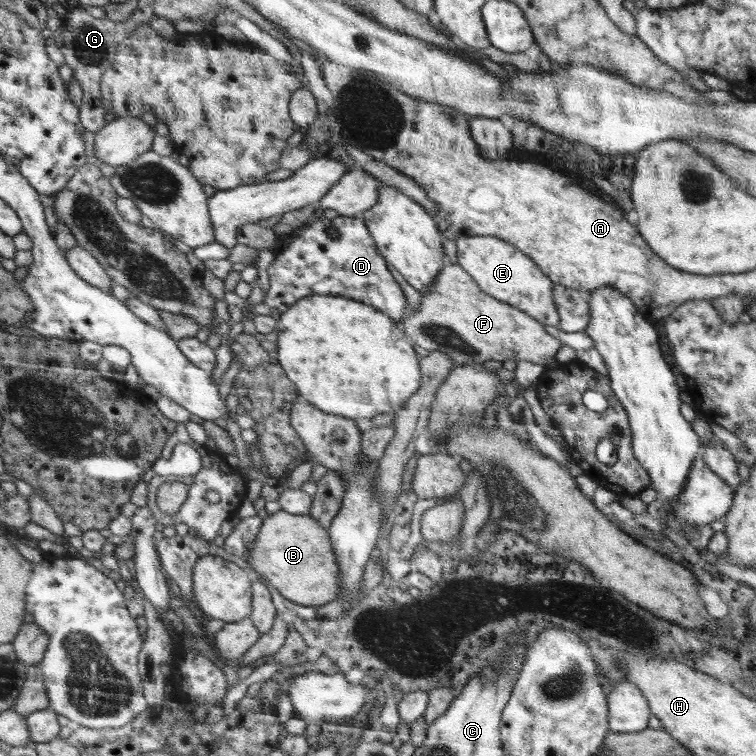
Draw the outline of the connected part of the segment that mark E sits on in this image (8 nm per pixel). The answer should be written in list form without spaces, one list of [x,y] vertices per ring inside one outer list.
[[[466,236],[456,241],[458,264],[466,270],[486,294],[500,302],[518,307],[543,325],[557,327],[560,312],[554,299],[554,282],[537,265],[512,243],[494,236]]]

